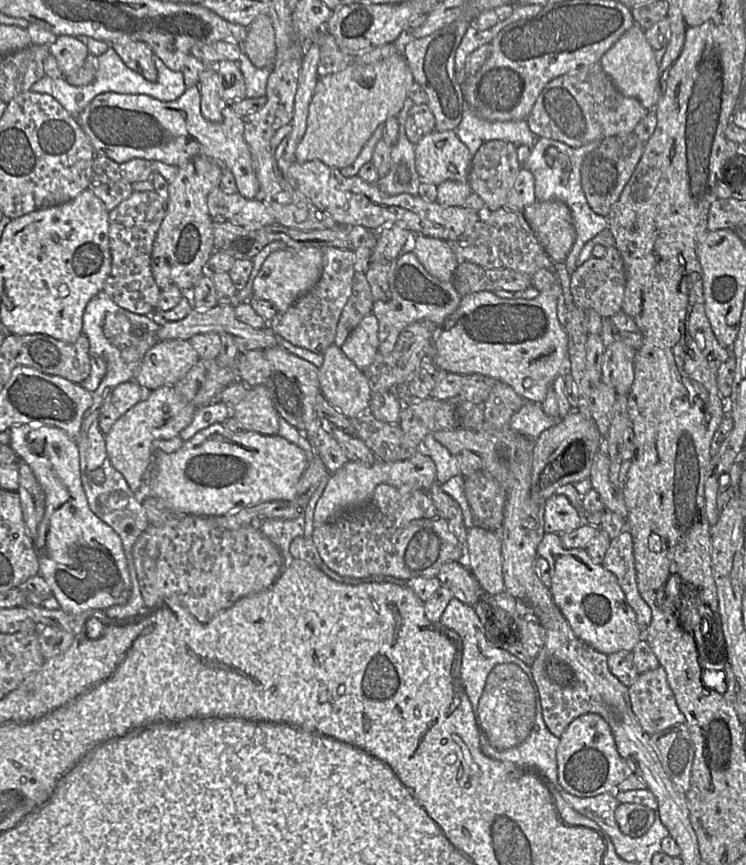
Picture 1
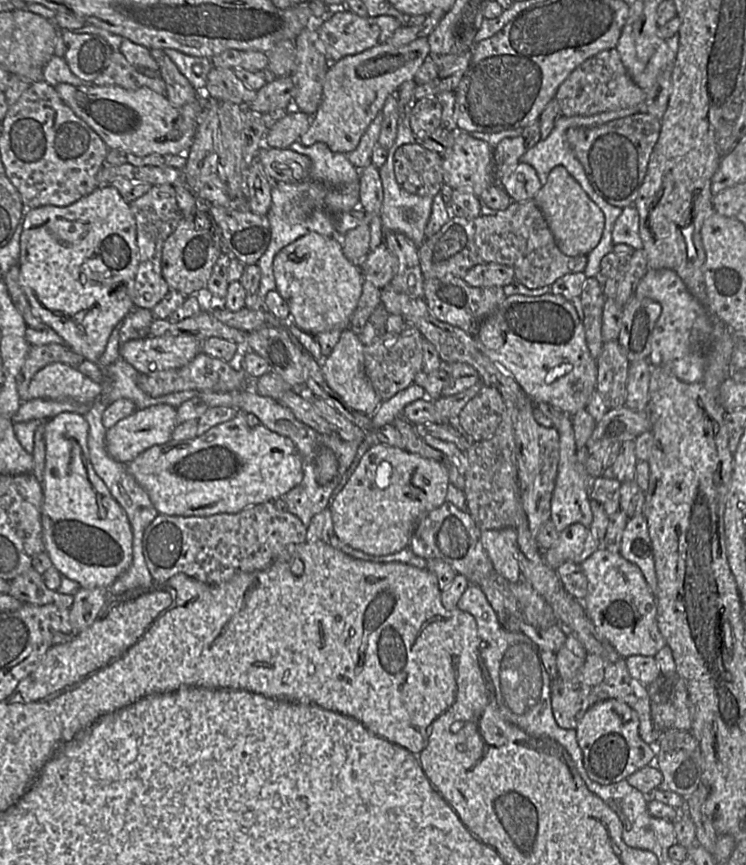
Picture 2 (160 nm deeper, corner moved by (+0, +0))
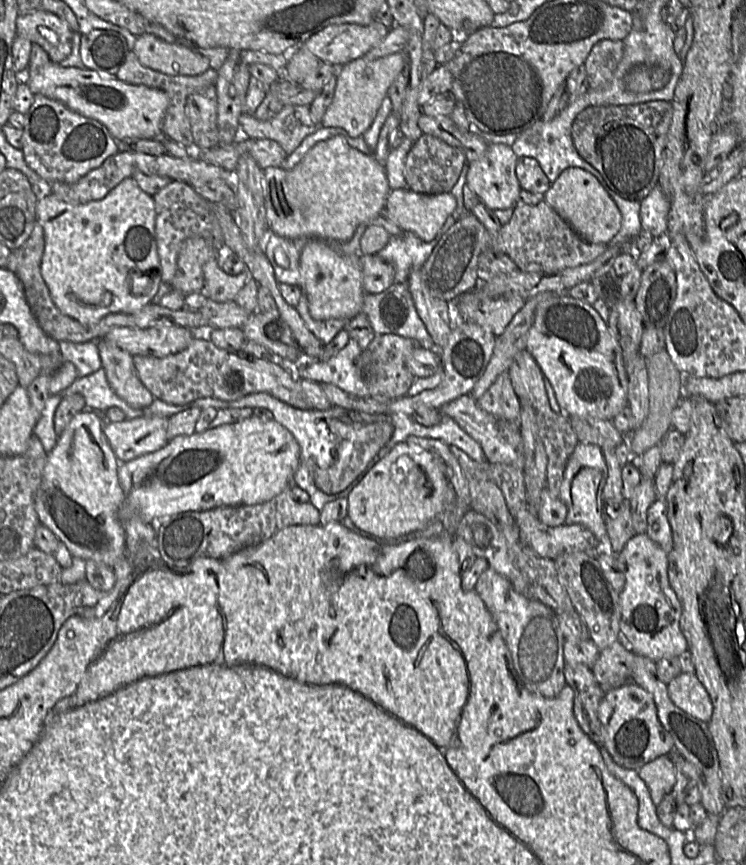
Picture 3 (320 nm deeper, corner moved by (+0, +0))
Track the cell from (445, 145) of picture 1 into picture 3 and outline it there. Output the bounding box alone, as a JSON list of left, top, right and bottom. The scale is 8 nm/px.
[466,144,522,210]

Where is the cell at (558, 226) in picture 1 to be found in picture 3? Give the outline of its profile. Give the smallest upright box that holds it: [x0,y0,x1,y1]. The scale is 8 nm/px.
[544,168,622,244]

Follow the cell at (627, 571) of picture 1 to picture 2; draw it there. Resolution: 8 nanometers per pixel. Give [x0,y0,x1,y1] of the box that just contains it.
[619,513,657,594]

